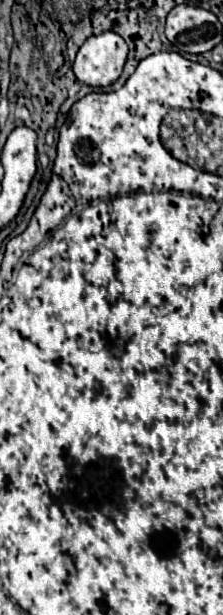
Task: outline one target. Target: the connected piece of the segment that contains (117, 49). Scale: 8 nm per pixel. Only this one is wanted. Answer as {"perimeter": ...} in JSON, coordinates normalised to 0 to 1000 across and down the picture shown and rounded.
{"perimeter":[[[516,50],[408,57],[345,83],[327,115],[345,128],[408,141],[516,135],[570,99],[570,70]]]}

